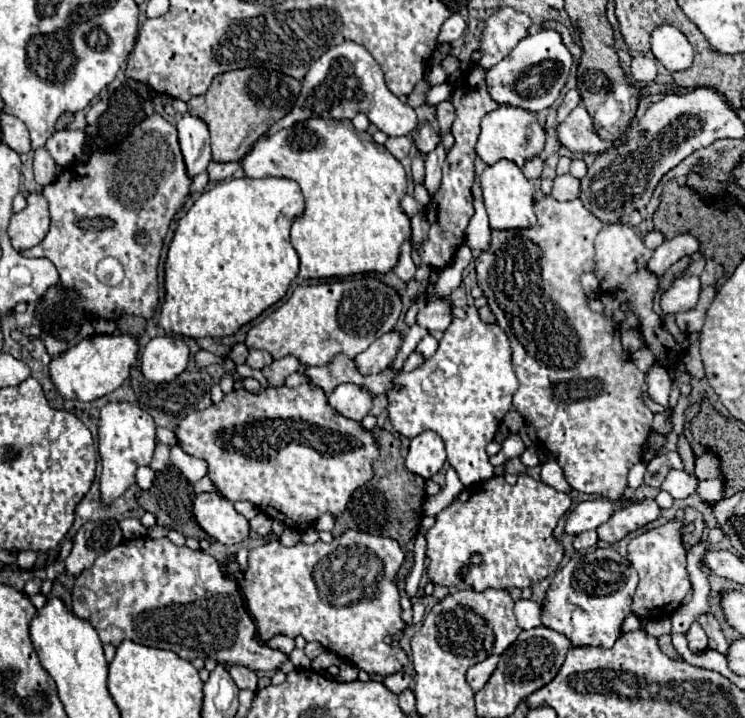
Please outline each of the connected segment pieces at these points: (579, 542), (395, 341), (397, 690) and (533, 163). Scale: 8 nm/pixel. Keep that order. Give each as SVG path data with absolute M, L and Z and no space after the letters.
M592 530L592 532L582 532L580 536L576 536L574 538L574 550L588 550L590 546L596 546L596 540L598 540L598 536L596 536L596 532Z
M388 332L374 340L360 356L354 358L356 368L360 374L378 374L380 370L386 370L390 362L396 358L396 352L400 350L400 336L396 332Z
M404 672L392 674L392 676L388 676L388 678L384 680L384 686L386 686L388 690L392 690L394 694L402 694L404 690L412 688L412 676L408 676L408 674L404 674Z
M534 156L534 158L530 158L528 162L524 162L522 172L524 172L526 178L540 178L542 168L544 168L544 162L542 162L538 156Z

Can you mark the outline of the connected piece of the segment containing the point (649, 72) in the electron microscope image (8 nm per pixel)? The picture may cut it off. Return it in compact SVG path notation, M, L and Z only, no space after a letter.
M634 56L630 62L630 70L636 80L650 84L656 78L656 60L646 56Z

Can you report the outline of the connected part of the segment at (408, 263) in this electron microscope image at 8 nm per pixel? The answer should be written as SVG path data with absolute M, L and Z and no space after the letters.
M410 240L408 242L404 242L404 248L402 248L402 254L400 254L400 262L398 262L398 266L394 268L394 272L396 272L396 276L400 278L400 280L404 280L404 282L408 282L410 280L410 274L414 274L416 272L416 266L414 266L414 262L412 262L412 258L410 258Z

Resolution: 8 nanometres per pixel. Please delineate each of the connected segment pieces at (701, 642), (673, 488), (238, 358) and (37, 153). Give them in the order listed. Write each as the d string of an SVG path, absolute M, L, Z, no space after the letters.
M694 622L694 624L690 626L690 630L686 632L686 640L688 640L688 646L690 646L690 650L692 650L692 652L702 650L702 648L706 648L706 646L708 646L706 632L702 630L702 626L700 626L698 622Z
M670 470L662 484L662 490L670 492L672 498L686 498L696 492L696 484L698 480L694 476L688 476L684 470Z
M234 344L234 346L230 348L230 352L228 352L226 356L222 356L222 358L240 364L240 362L246 362L246 356L248 356L248 348L246 348L244 344Z
M44 148L34 150L34 178L40 186L48 186L56 176L56 162Z

